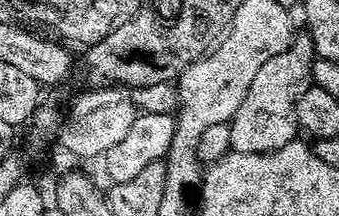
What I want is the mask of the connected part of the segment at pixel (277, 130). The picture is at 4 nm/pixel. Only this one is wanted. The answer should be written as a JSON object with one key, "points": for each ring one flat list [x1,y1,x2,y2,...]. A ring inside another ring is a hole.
{"points":[[307,32,297,33,292,45,287,50,278,52,278,56,270,56,262,68,258,68,258,76,254,76,254,84,250,84,250,92,246,92,246,100,238,108,238,112,230,123,231,149,249,151,252,154,269,154,271,150,282,148,288,142,297,141,296,105,313,83,312,35]]}

